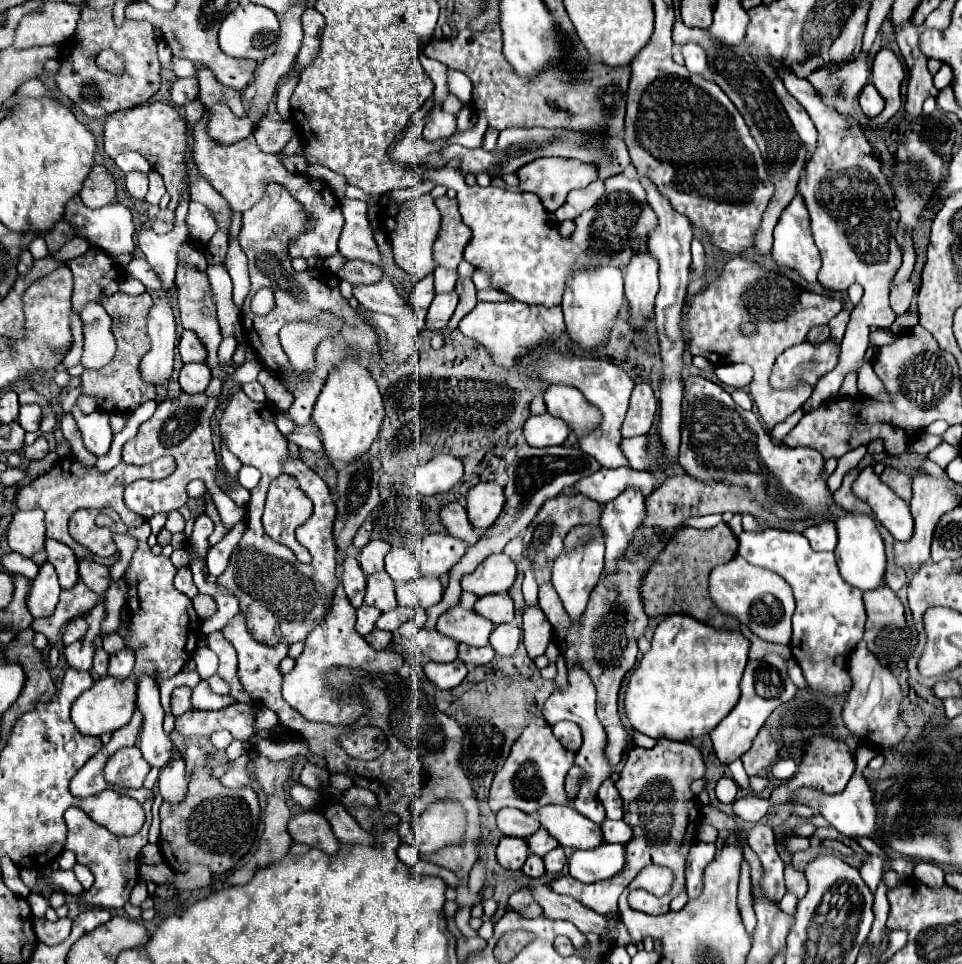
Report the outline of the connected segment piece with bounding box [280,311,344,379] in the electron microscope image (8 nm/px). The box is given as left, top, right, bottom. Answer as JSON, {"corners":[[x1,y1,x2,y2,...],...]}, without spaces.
{"corners":[[322,311,312,323,296,321,282,327,280,343,294,369,294,379,296,375,304,375,304,371,312,371,312,367,316,367,314,353,318,343,340,333,342,325,344,319,338,319,338,315,332,315,330,311]]}

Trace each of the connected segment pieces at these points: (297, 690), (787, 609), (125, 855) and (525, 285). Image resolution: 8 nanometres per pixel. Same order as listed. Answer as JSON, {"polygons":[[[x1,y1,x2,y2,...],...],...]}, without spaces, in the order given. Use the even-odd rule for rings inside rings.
{"polygons":[[[336,595,330,603,330,609,326,611,324,619,314,627,314,631,306,637,306,647,304,653,296,659,296,667,284,677,282,683,282,697,286,699,288,705,292,705,296,711,304,715,308,721,326,721,332,725,350,725,354,723,364,711,364,703,360,699,348,699,334,691,330,691,324,683,324,671,334,665,346,665,354,669,366,669,370,673,390,673,398,671,404,663,404,657,394,651,394,649,384,649,376,651,374,647,368,647,366,639,354,629,356,623,356,609,348,603,344,595]],[[736,555,730,563,720,565,710,573,710,597,722,613,740,619,760,639,770,643,782,643,782,645,790,643,794,595,786,579,776,575,774,571,750,565,746,559]],[[68,809,64,813,64,819,66,819,66,825,68,825,64,849,74,851,78,863,86,865,94,875,92,889,82,891,82,895,78,895,78,903,88,905,88,907,104,907,104,909,124,907,132,887,140,879,140,875,138,875,140,851,148,843,150,821,146,819,144,827,132,837,116,837,106,827,100,827,98,823,94,823,82,809]],[[456,163,438,171,426,171,418,179,432,179,438,185,456,189,462,221,472,229,472,239,466,245,464,259,490,275,494,289,528,305,560,305,564,281,574,265,594,267,614,263,624,267,632,253,646,249,648,231,656,225,656,215,646,203,644,187,640,181,628,179,626,175,606,179,602,199,592,209,576,217,576,229,570,239,562,239,556,227,546,221,546,211,542,211,538,195,500,189,494,185,468,187]]]}

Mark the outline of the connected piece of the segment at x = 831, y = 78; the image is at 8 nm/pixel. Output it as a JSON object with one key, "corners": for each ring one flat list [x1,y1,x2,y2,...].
{"corners":[[862,51,850,63,834,69,826,67,812,72,808,75,808,81,816,87,818,93,822,93,822,99,830,109,836,109,838,113,852,117,856,123,860,123,854,111,854,102,870,80,870,75,868,53]]}

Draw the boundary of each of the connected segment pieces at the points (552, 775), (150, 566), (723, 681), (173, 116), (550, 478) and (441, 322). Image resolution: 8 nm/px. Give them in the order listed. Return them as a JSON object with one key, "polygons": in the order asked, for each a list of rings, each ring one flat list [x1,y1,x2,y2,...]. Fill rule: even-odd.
{"polygons":[[[540,717,532,719,512,745,504,767,494,775,488,797,490,809,498,813,504,807,516,807,532,815,544,805,568,805,570,799,564,791,564,779,572,765,574,753,560,745,560,741,552,735,552,727]],[[102,509,100,513,108,515,114,521,114,531,124,533,136,539,136,551,132,555,130,567,126,569,124,577,128,583,128,609,130,609,130,619,132,619,132,637,126,641,128,647,136,651,136,673,142,673,146,667,152,667,156,677,160,681,176,675,188,659,192,659,196,651,196,641,198,641,198,617,190,615,192,601,176,591,172,579,176,575,176,567,172,565,170,559,166,557,156,557,152,555,148,547,148,537,150,537,150,525,144,521,140,527,128,529,116,511,112,509]],[[690,615,660,621,652,649,630,677,624,709,632,727,654,739,688,741,708,735,738,703,750,641,740,631,712,629]],[[144,103,134,107,132,111,120,111,108,117,104,127,104,151,108,157,116,157,122,151,140,151,152,169,156,169,164,177,166,191,170,195,168,209,174,211,180,199,182,183,188,175,184,155,186,155,186,121,178,115,178,111,168,103]],[[522,445,520,451,518,451,518,457,512,461,512,465,508,467,508,485,504,487,504,493,508,497,506,505,504,505,504,511,500,513,500,517,496,519,496,523,492,527,486,529,484,533,484,539,486,541,478,541,476,545,470,545,466,555,456,563,456,567,452,567,450,571,450,583,444,591,444,597,440,603,432,605,426,613,428,613,428,621,424,625,424,629,434,629,436,627,436,619,446,611,450,609,452,605,456,605,460,601,460,577,466,575,466,573,472,573,488,555,492,553,500,553,506,543,510,539,514,539,520,531,524,531,528,527,528,523,534,519,534,515,538,513,538,509,542,507,542,503,558,493,562,493,562,489,574,485,576,481,580,481,582,477,586,475,592,475,600,469,600,463,586,455,584,451,580,449,574,449,574,447,544,447,544,449,534,449,530,445]],[[450,291,450,293,444,293,444,295,436,295,432,305,428,307,426,327,430,331,440,331,448,323,448,319,452,317,456,305,458,305,458,293,456,291]]]}

